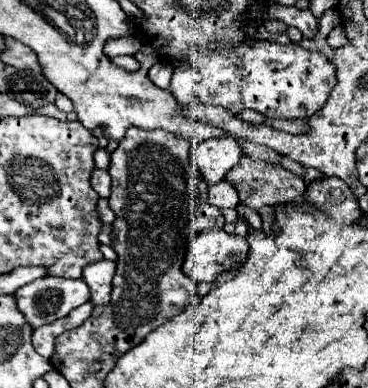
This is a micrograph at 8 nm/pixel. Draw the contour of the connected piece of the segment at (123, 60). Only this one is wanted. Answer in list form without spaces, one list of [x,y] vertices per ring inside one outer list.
[[[117,56],[112,58],[113,63],[119,67],[123,67],[127,71],[137,71],[140,68],[140,63],[134,56]]]

